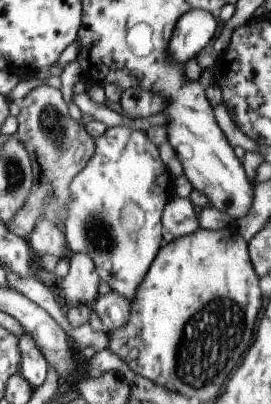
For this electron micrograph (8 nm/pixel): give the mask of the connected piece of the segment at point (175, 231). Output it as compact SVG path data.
M170 196L163 206L161 228L170 232L174 239L190 234L199 227L197 215L197 209L189 197Z

